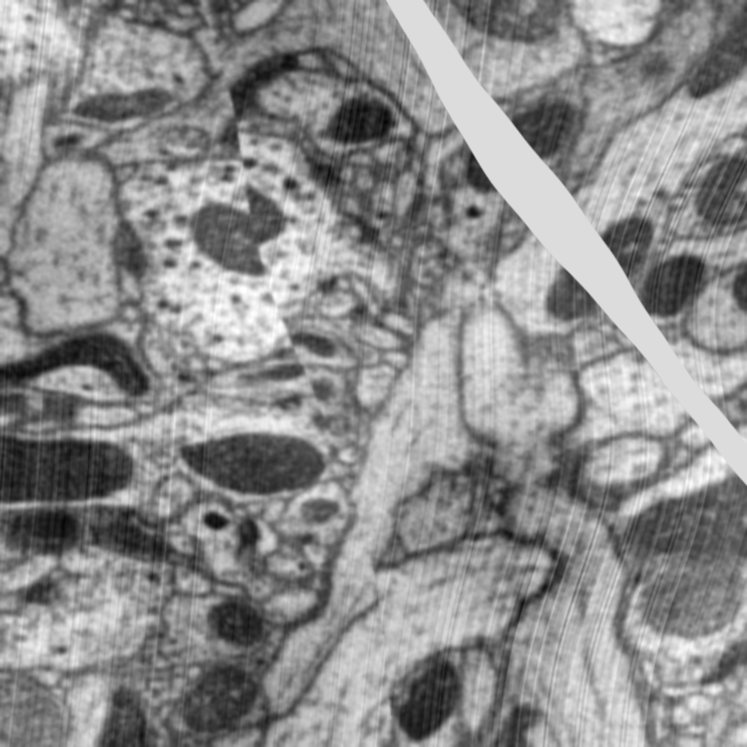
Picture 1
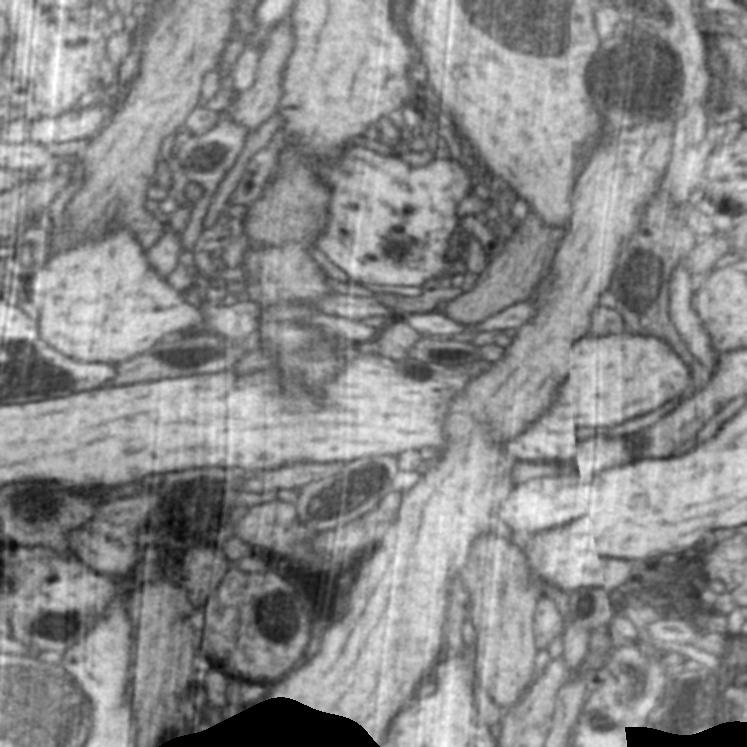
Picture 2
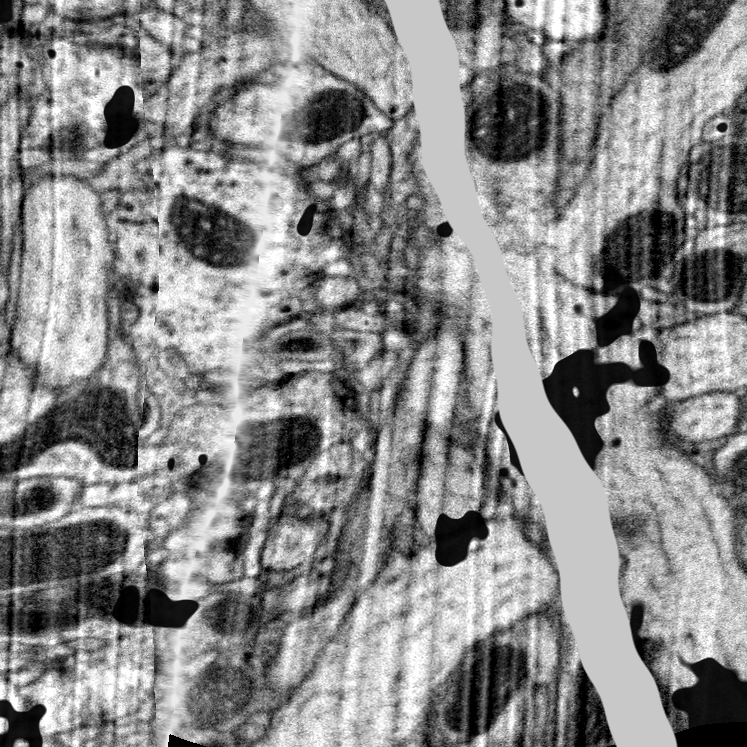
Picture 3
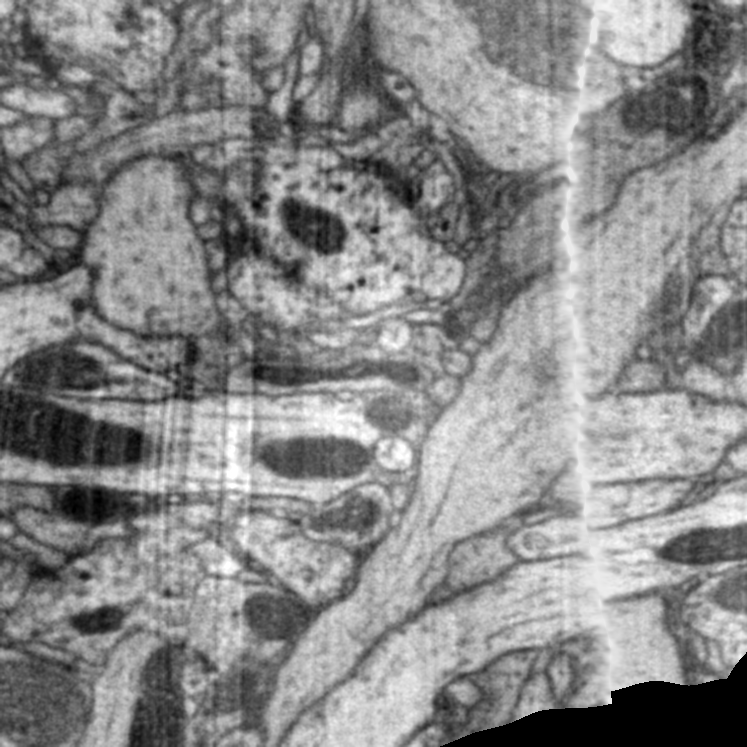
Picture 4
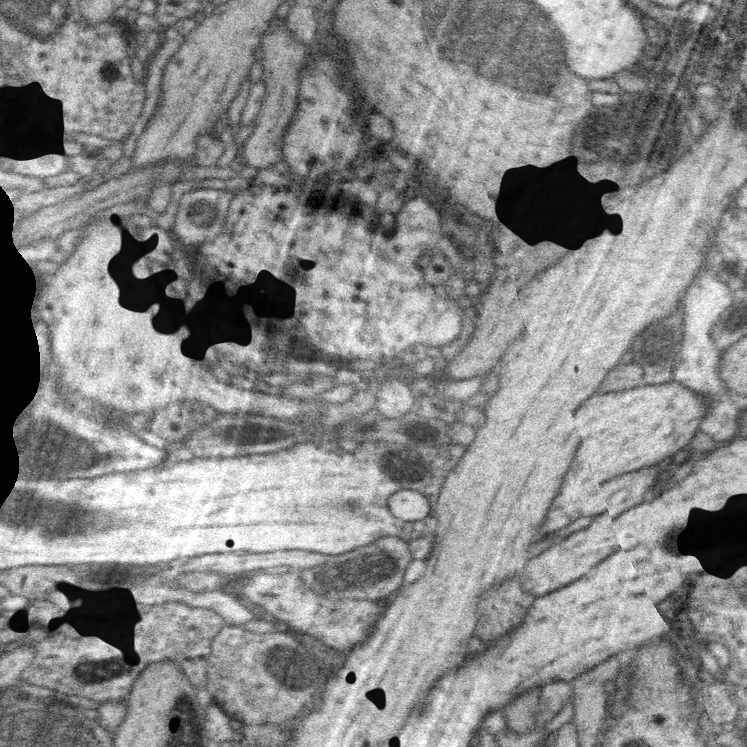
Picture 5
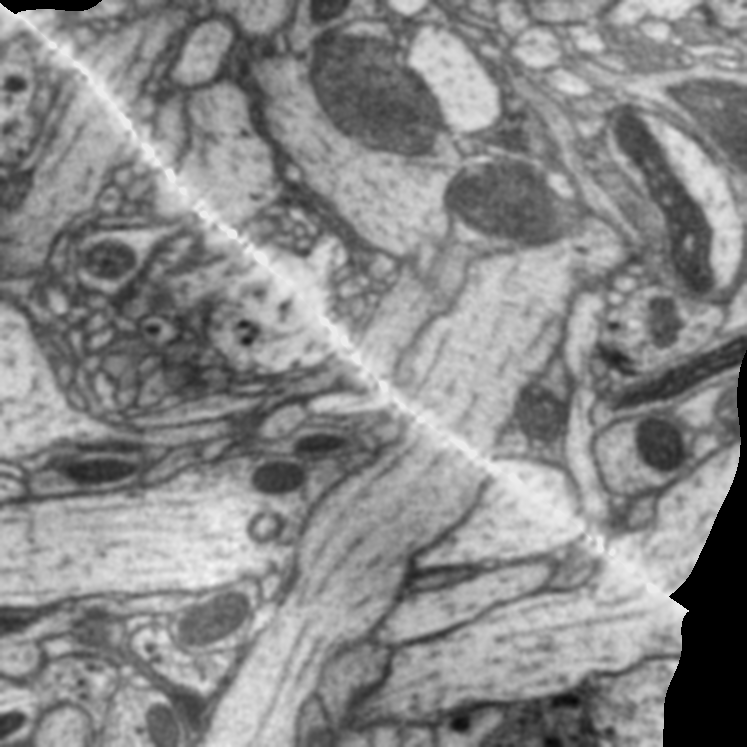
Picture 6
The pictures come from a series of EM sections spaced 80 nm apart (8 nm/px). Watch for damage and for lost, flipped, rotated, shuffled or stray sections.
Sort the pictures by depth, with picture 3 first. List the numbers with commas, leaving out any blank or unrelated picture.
3, 1, 4, 5, 6, 2

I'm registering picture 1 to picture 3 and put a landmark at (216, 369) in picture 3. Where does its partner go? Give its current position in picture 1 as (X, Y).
(225, 363)

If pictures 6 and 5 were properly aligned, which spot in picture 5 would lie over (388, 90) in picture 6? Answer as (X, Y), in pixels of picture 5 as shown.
(505, 17)

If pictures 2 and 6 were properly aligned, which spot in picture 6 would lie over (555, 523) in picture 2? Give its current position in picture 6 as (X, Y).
(433, 637)

